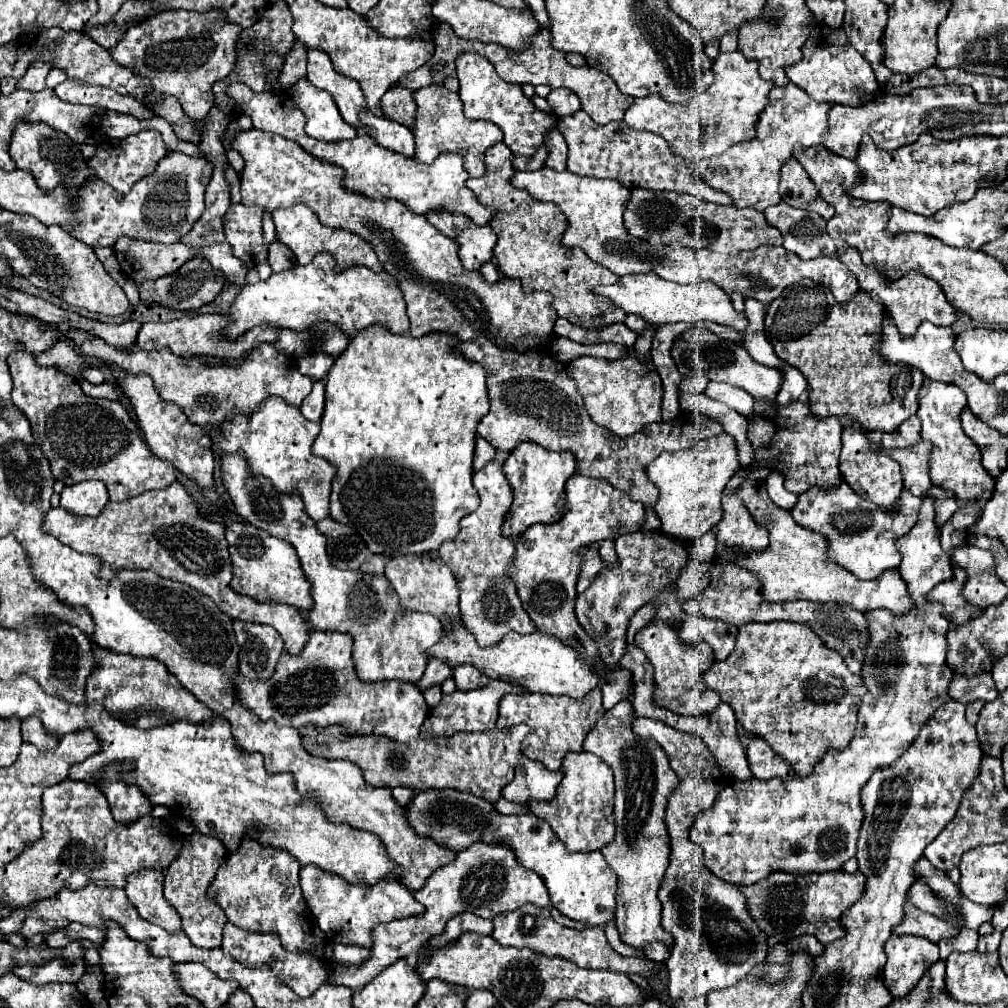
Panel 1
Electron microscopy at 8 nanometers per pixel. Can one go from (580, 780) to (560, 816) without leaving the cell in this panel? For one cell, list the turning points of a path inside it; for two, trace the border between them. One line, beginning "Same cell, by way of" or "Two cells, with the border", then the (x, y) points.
Same cell, by way of (561, 797)

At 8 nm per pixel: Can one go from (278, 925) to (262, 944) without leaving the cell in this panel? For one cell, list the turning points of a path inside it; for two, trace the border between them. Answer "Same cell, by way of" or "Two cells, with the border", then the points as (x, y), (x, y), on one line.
Two cells, with the border (228, 922), (246, 932), (276, 935), (288, 952), (307, 952), (315, 957), (324, 958)

